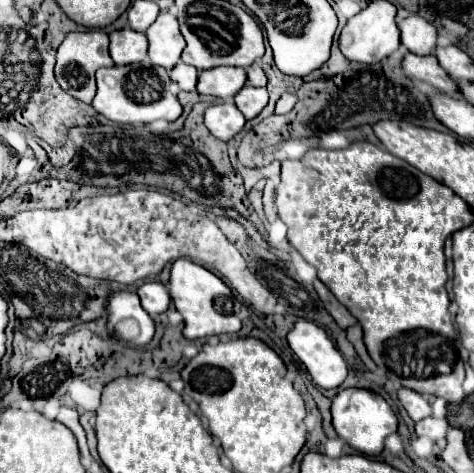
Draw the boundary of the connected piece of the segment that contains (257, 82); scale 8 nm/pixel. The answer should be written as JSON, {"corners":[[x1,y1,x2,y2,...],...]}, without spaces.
{"corners":[[257,62,247,68,247,84,251,84,251,86,265,86,267,84,265,72,261,70,261,66]]}

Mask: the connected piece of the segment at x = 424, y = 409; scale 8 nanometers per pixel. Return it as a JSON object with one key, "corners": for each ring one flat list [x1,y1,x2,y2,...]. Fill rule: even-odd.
{"corners":[[403,388,403,390,399,390,399,400,413,422,419,422,419,420,431,416,431,404,419,392]]}

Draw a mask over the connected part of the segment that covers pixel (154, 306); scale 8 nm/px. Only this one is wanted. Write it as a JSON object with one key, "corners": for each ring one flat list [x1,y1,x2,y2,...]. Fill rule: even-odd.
{"corners":[[147,282,137,290,143,308,153,316,153,314,161,314,169,308,171,304,171,296,167,292,167,286,159,284,159,282]]}

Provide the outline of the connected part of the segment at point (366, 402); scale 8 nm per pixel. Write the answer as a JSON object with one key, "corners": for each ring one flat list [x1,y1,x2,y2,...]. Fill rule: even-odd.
{"corners":[[341,390,331,404,331,416,333,416,333,428,351,448,367,454,367,456,379,456,383,450,383,442,389,434,397,430,397,418,383,396,371,392,371,390]]}

